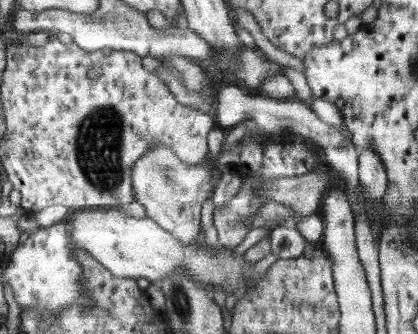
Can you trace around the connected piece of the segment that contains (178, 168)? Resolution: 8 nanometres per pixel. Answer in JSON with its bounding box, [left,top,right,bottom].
[134,141,243,243]

